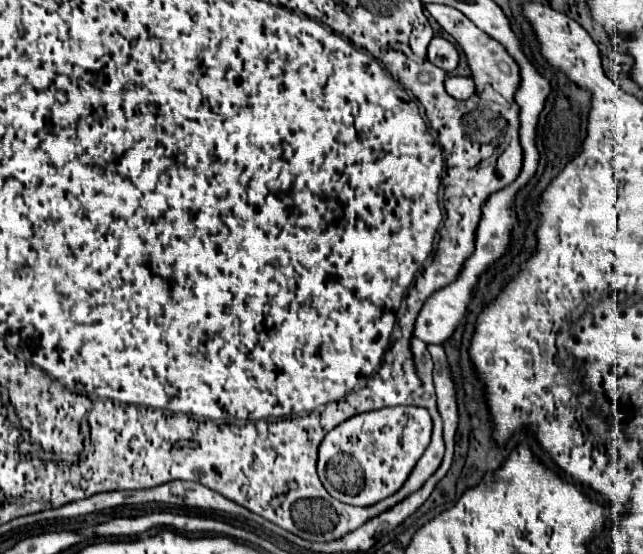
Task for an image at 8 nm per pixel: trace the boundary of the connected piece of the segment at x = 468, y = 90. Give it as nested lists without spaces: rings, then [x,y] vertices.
[[[448,76],[446,82],[446,92],[456,98],[456,100],[468,100],[474,92],[474,84],[472,78],[462,78],[462,76]]]

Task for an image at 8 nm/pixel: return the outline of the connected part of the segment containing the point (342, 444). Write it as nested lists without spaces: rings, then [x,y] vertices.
[[[392,406],[354,416],[334,428],[318,448],[318,476],[328,494],[350,506],[372,506],[402,488],[430,444],[432,420],[426,408]]]

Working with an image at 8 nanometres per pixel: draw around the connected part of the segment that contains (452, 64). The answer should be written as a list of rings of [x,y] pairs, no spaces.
[[[436,36],[428,44],[428,60],[432,64],[436,64],[438,68],[450,72],[450,70],[454,70],[458,66],[458,50],[448,40]]]

